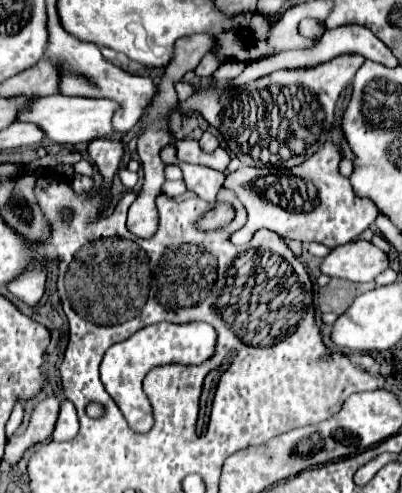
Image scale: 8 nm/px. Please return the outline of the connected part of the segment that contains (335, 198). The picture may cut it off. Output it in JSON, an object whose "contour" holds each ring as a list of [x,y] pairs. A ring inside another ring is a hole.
{"contour":[[[325,142],[321,150],[317,150],[307,162],[295,168],[239,168],[233,174],[227,174],[223,188],[237,194],[241,204],[247,208],[249,214],[249,228],[259,230],[267,228],[279,234],[281,238],[291,238],[299,242],[319,242],[327,248],[335,248],[347,242],[357,240],[357,236],[371,228],[377,218],[377,208],[371,200],[355,196],[349,180],[339,172],[341,154],[333,142]]]}

